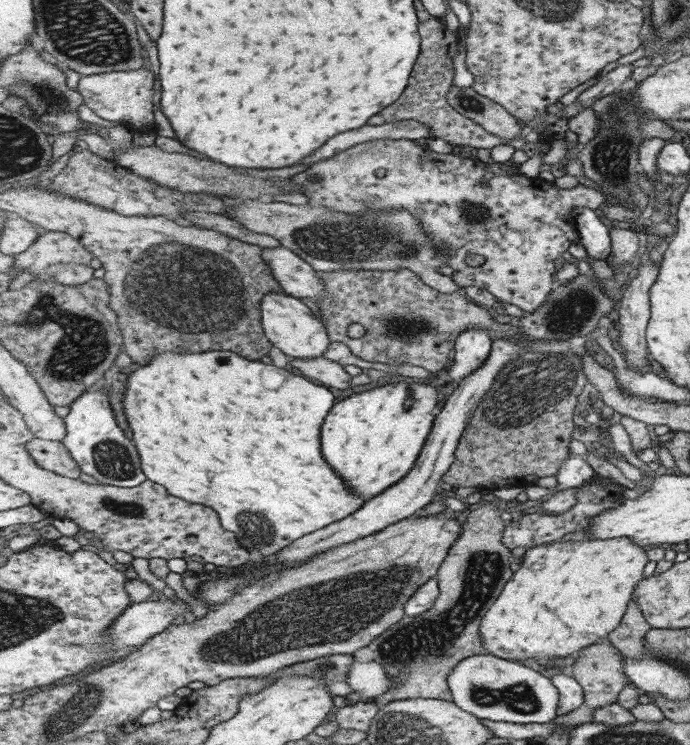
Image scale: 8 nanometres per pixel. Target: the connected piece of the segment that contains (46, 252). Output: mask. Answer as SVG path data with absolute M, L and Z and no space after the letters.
M47 231L37 238L37 242L21 254L14 255L14 264L7 272L11 277L27 270L36 274L37 281L46 280L47 269L51 264L91 264L93 252L85 248L80 240L66 232Z

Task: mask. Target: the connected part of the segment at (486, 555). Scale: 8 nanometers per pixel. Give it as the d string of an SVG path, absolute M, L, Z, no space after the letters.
M494 499L467 512L464 532L453 543L448 559L435 576L440 583L440 596L433 608L412 617L406 615L368 646L374 653L373 661L383 666L391 680L399 680L399 685L372 702L383 707L397 700L415 698L453 701L449 675L466 659L489 654L481 640L481 625L515 574L511 568L513 552L504 543L509 525L501 518L505 504Z

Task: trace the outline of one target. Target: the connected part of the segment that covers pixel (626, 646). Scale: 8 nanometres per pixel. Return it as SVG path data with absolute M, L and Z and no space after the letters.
M629 600L625 612L619 620L615 630L611 630L605 637L607 642L611 643L623 657L635 661L641 661L644 656L645 632L651 627L641 614L634 601Z

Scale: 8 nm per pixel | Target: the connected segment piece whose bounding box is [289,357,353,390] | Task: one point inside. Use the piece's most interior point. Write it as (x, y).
(327, 371)

